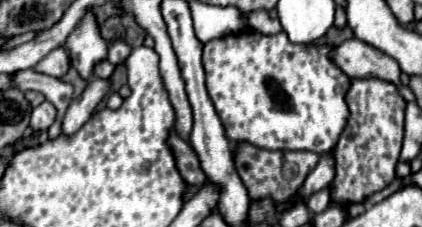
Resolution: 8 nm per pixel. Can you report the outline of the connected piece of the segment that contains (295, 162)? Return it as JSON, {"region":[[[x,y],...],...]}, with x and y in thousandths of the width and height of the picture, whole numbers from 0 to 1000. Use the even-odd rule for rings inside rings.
{"region":[[[564,630],[564,674],[559,674],[559,753],[569,780],[578,780],[578,815],[592,850],[592,877],[616,877],[616,868],[649,868],[654,885],[668,894],[664,921],[682,912],[682,877],[701,859],[711,815],[720,806],[725,771],[754,727],[758,683],[754,674],[692,674],[692,665],[640,665],[640,656],[616,656],[588,630]],[[673,736],[687,736],[692,771],[673,762]]]}

